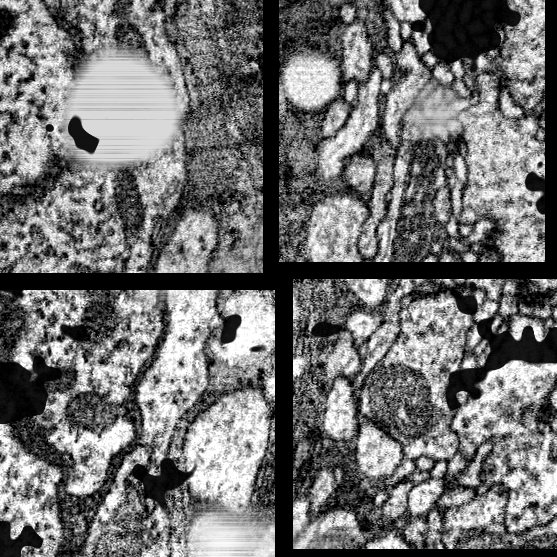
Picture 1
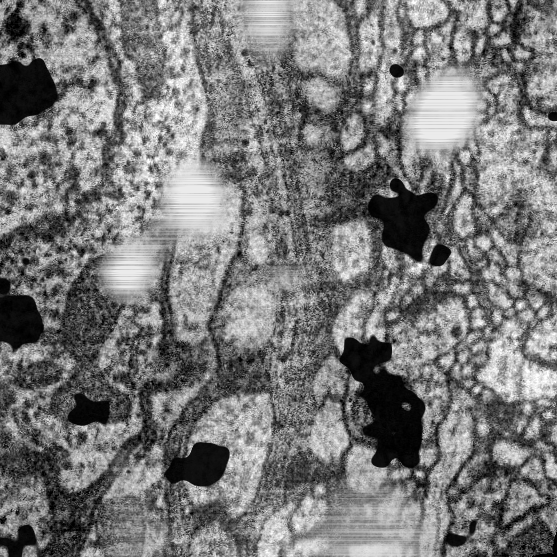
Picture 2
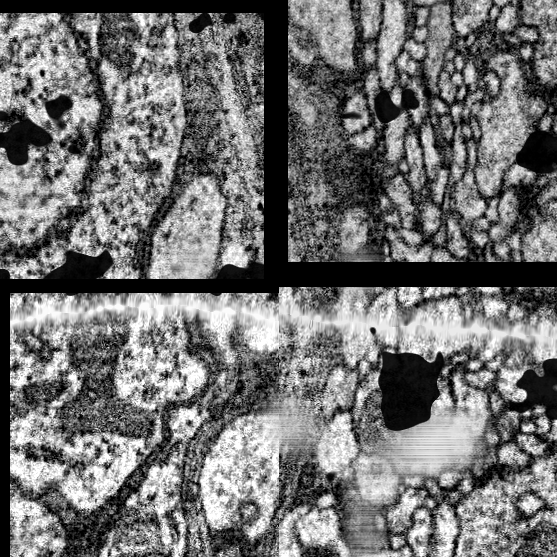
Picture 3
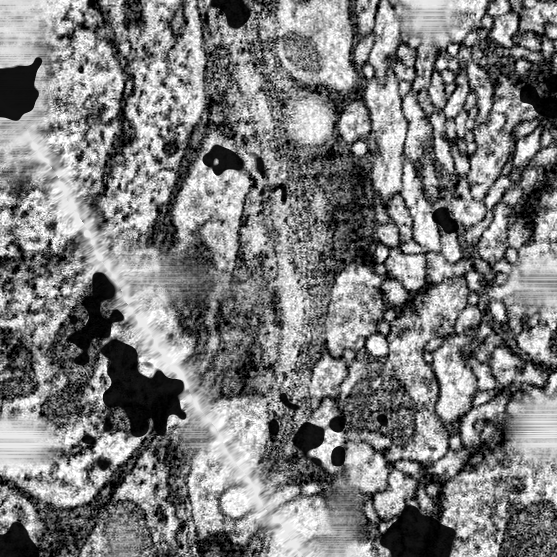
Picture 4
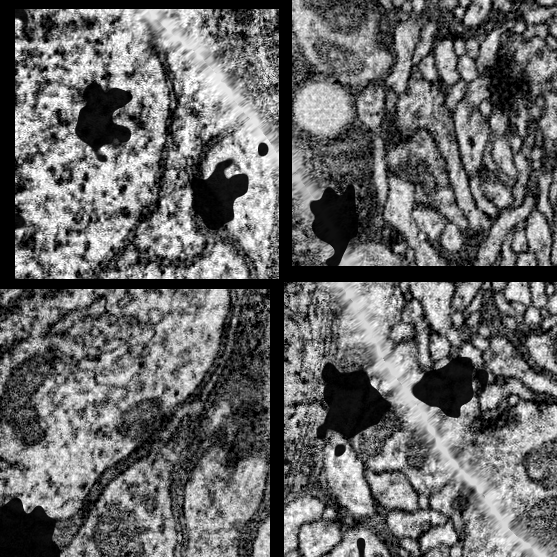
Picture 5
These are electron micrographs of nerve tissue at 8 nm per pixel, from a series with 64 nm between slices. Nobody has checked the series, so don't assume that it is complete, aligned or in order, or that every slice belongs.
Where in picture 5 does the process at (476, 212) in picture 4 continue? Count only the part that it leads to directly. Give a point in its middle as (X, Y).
(502, 196)

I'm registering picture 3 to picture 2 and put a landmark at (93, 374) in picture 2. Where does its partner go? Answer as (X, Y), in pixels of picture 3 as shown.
(111, 388)

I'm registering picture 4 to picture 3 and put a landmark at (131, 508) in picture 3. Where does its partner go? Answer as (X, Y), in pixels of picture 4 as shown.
(119, 501)

